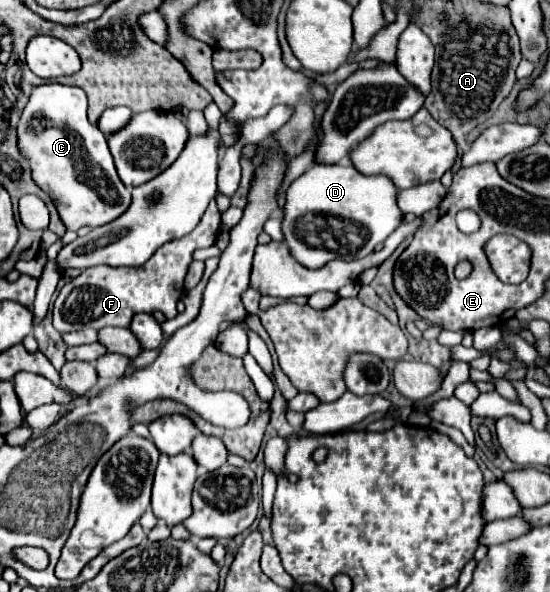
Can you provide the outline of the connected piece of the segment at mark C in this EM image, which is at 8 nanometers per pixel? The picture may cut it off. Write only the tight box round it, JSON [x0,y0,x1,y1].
[17,82,131,231]

